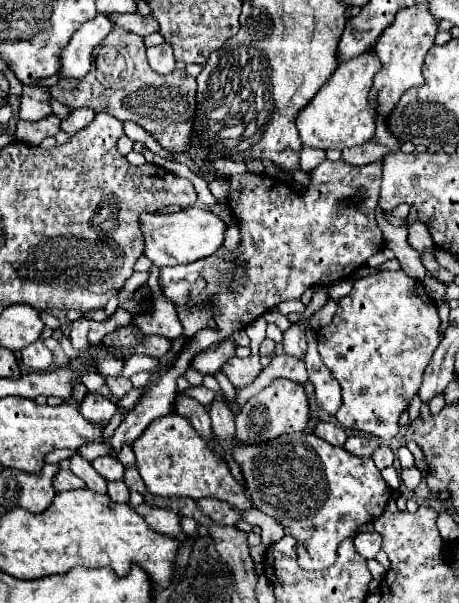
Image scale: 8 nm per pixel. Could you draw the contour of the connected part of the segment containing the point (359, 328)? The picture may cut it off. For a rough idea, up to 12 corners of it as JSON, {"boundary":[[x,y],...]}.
{"boundary":[[403,270],[355,280],[317,334],[337,422],[381,440],[443,338]]}

